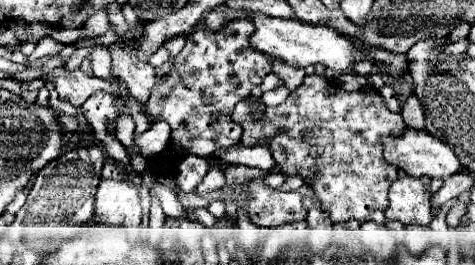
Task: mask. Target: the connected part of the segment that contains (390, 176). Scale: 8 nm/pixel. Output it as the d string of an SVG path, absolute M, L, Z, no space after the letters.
M309 74L303 78L301 86L289 94L289 98L283 104L265 108L261 120L251 118L253 106L255 106L253 96L245 98L231 112L231 120L239 122L241 126L259 124L259 142L269 146L279 170L285 174L285 178L293 176L303 178L305 186L309 186L315 192L317 202L321 204L323 212L331 222L347 222L351 218L359 222L385 220L383 212L387 208L387 192L389 186L395 182L395 178L399 178L397 172L399 168L395 168L391 162L383 158L383 138L401 136L407 130L407 126L401 114L393 114L387 108L383 96L375 88L367 86L355 92L347 92L339 84L337 86L331 84L325 76Z

